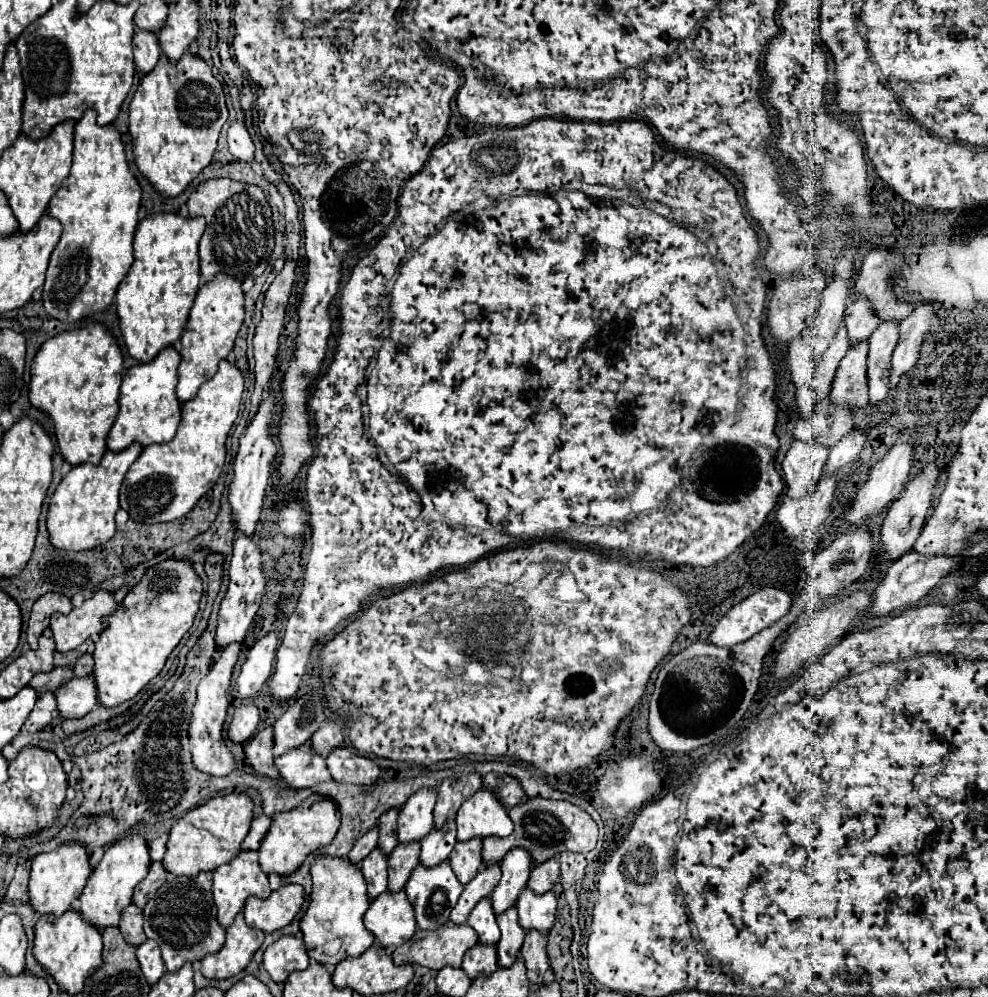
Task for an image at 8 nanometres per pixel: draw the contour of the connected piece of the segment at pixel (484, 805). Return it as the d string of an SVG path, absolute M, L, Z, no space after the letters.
M479 790L473 798L465 800L457 812L457 840L467 842L473 838L509 836L513 822L507 816L507 808L497 802L497 794L491 790Z

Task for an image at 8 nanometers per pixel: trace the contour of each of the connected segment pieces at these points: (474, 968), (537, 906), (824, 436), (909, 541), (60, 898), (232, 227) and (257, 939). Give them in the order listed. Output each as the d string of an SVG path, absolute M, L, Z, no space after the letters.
M473 946L465 958L463 958L463 966L465 974L469 976L469 980L475 980L479 974L491 976L497 970L497 952L495 946Z
M525 888L517 900L521 928L525 932L537 930L539 934L549 934L555 920L555 908L557 908L557 898L553 892L537 896L529 894L529 888Z
M827 398L821 406L817 406L817 416L813 418L811 428L815 444L833 448L853 428L851 410L845 406L833 406Z
M927 466L923 472L919 472L913 480L907 482L907 486L905 486L905 490L903 490L899 502L895 502L895 504L889 508L889 512L887 512L887 516L885 516L883 524L881 524L881 558L883 558L883 560L895 562L895 560L899 560L903 554L911 552L915 540L919 538L919 534L921 534L921 530L923 530L925 514L927 514L927 510L929 510L929 506L931 506L933 486L935 486L937 478L939 478L939 472L937 472L933 466Z
M63 844L51 854L39 854L33 858L31 864L31 878L29 878L29 904L37 914L45 914L49 922L71 908L71 902L81 896L87 880L91 876L89 856L85 846L81 844Z
M213 178L197 186L187 200L189 218L203 216L207 226L199 242L199 264L205 282L211 282L217 274L227 274L237 280L257 278L267 268L273 246L275 230L271 220L271 206L261 188L253 184L241 184L229 178Z
M243 914L227 928L225 946L217 954L207 954L201 960L201 974L209 980L225 980L247 968L253 954L261 948L263 934L245 924Z

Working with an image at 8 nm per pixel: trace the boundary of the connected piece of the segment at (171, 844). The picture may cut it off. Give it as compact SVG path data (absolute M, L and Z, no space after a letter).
M227 794L211 798L207 804L187 812L169 832L167 854L163 868L175 876L195 878L199 872L211 872L223 862L235 858L241 850L241 842L249 832L253 820L253 802L247 794Z

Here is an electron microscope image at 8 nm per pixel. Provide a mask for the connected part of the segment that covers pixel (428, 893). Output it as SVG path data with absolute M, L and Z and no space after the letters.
M443 862L441 866L433 866L433 870L425 870L421 864L413 870L407 886L405 886L405 894L409 898L409 902L415 908L415 920L417 926L421 930L439 930L441 926L445 926L449 922L449 914L453 910L453 906L457 904L459 896L461 896L463 886L457 882L457 878L451 874L449 870L449 862Z

